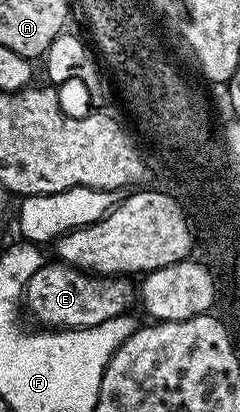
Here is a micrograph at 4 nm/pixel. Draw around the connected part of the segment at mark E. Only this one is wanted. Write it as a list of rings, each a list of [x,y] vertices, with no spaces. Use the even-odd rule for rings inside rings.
[[[44,263],[40,269],[33,271],[33,279],[29,279],[25,294],[25,309],[31,312],[31,317],[36,321],[36,326],[49,329],[88,329],[97,323],[105,323],[105,319],[124,316],[131,304],[136,304],[137,289],[130,285],[128,278],[123,275],[104,277],[92,275],[86,269],[76,269],[74,265],[62,263]]]

